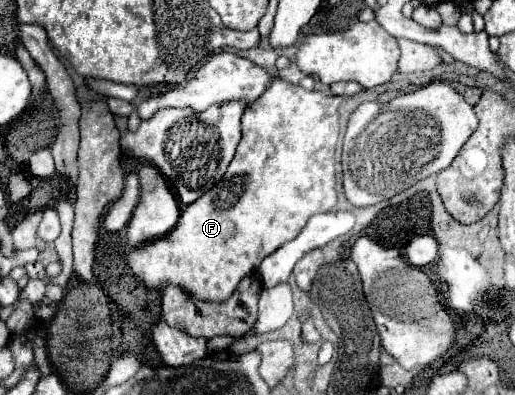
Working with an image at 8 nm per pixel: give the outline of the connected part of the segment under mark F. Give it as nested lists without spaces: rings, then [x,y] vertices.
[[[285,79],[273,81],[273,85],[245,109],[241,119],[243,137],[223,179],[181,213],[171,233],[151,241],[147,247],[133,249],[129,253],[131,271],[151,289],[179,283],[187,293],[203,301],[225,301],[233,293],[233,287],[239,285],[241,277],[257,269],[257,265],[285,241],[293,239],[309,217],[333,211],[337,203],[333,153],[339,135],[339,101],[341,97],[305,91]]]

